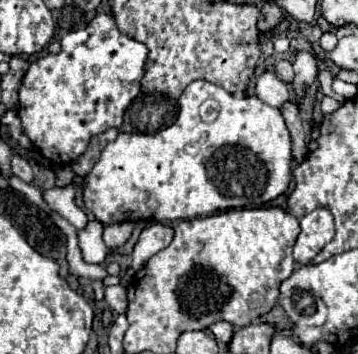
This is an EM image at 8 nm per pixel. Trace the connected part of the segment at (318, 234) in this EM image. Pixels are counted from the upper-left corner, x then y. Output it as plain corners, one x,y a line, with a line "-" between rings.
315,209
307,213
301,221
301,233
297,237
293,257
297,263
309,263
335,235
333,215
327,209

